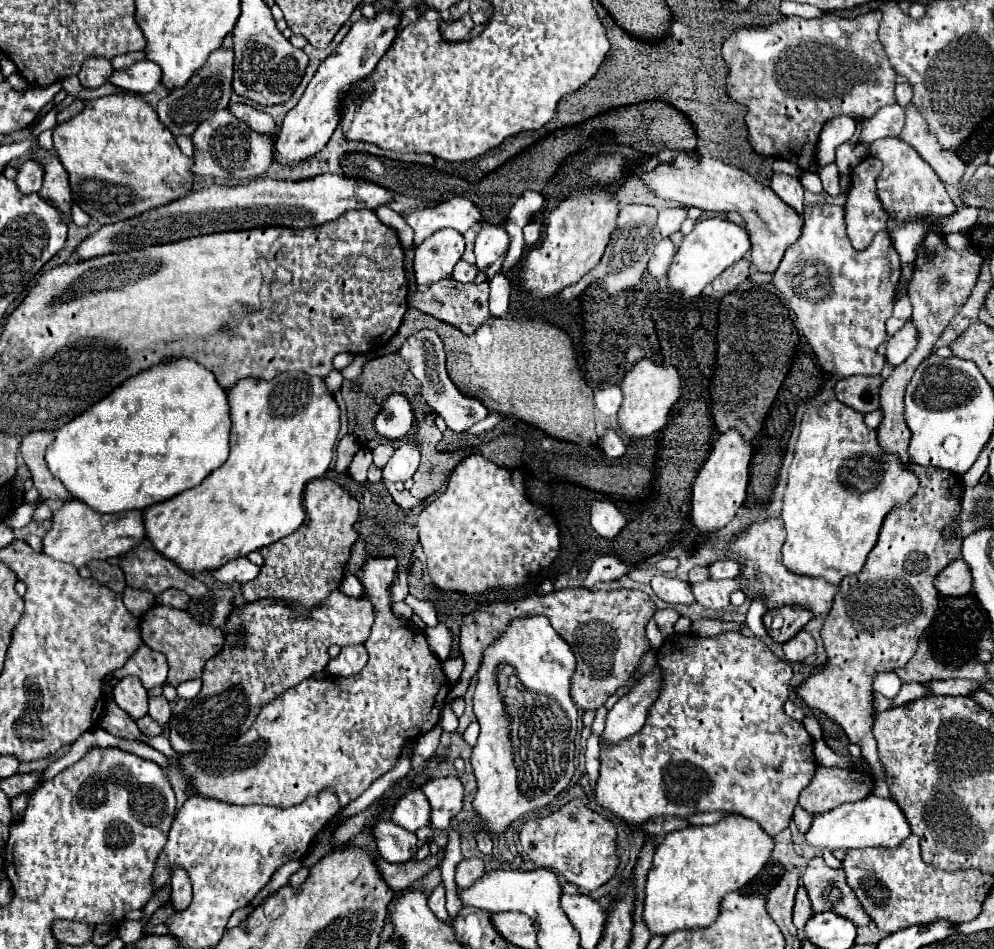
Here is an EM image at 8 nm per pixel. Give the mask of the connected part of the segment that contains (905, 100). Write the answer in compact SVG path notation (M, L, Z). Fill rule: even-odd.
M907 82L897 84L897 88L895 88L895 98L897 98L897 104L905 108L905 106L911 102L911 86L909 86Z

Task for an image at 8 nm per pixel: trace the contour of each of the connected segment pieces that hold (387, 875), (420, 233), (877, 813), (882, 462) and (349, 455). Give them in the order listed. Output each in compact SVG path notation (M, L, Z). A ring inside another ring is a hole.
M439 850L437 856L429 856L425 860L409 860L405 864L387 864L385 860L379 858L379 872L383 876L383 880L395 890L401 892L403 888L409 888L415 880L419 880L421 876L425 876L429 870L433 870L435 866L439 866L441 858L443 858L445 850Z
M451 198L437 206L417 208L405 214L405 222L415 232L415 246L427 240L431 234L443 228L453 228L459 234L465 234L475 222L481 220L479 210L467 198Z
M867 796L865 800L853 802L853 804L841 804L825 814L817 814L811 822L811 828L805 832L807 844L815 848L867 848L867 846L883 846L883 848L895 848L899 842L903 842L911 834L911 826L893 798L879 798L879 796Z
M839 400L807 408L783 498L783 526L787 530L783 564L789 572L811 578L819 576L837 586L841 584L843 576L859 574L863 570L869 552L877 544L883 518L893 506L907 502L907 498L911 498L919 486L917 478L895 458L897 456L889 456L879 448L875 430L865 426L861 412L841 404Z
M353 434L343 436L343 438L339 440L339 446L337 446L335 472L339 472L339 474L347 472L347 468L349 468L349 464L351 464L351 460L353 460L353 456L355 456L357 450L359 450L359 442L357 442L357 438L355 438Z

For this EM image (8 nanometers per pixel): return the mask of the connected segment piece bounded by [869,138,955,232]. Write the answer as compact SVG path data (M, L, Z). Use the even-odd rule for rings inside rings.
M883 138L869 144L869 152L883 162L883 170L877 176L877 196L887 212L887 232L893 232L899 224L905 224L915 218L939 218L955 212L943 182L933 172L933 168L921 160L919 152L899 138Z

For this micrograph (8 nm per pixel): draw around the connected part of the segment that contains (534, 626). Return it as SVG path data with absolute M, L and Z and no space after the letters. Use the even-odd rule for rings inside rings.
M529 616L511 622L511 628L485 650L479 668L473 710L481 726L477 744L471 754L473 774L477 778L477 794L473 808L479 814L483 832L503 834L513 820L535 808L547 806L573 776L573 752L577 734L577 708L571 700L571 676L575 674L575 654L571 646L551 628L545 616Z

